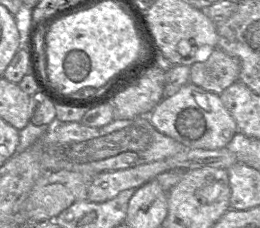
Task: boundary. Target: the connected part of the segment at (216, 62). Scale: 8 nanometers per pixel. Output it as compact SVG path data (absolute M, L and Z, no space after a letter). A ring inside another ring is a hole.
M215 47L209 56L190 66L192 84L220 95L226 88L239 80L240 62Z

